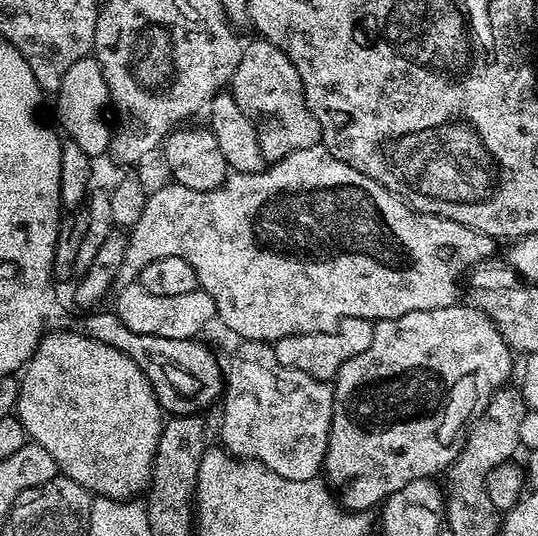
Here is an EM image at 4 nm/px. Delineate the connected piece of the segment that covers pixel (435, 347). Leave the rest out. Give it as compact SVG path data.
M471 304L406 312L406 316L381 318L373 326L366 352L342 364L332 392L332 423L322 474L328 489L348 512L371 511L371 506L379 507L398 488L419 478L431 479L439 470L447 471L460 455L472 419L507 383L514 359L495 324Z

